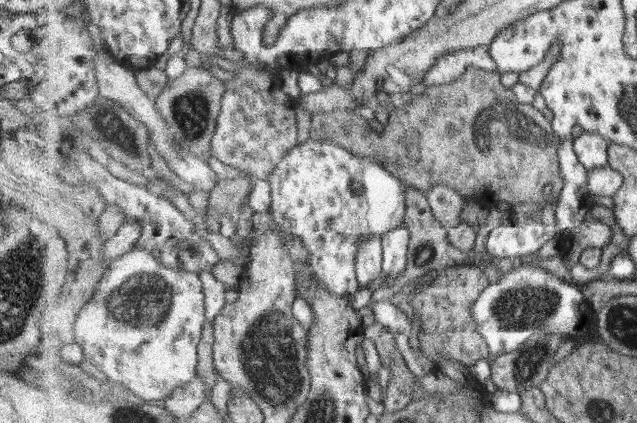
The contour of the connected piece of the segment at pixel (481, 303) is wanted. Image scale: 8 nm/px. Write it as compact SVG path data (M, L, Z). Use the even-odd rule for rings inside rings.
M533 256L515 265L508 273L501 275L498 281L485 288L472 304L477 330L486 339L491 354L499 356L519 350L539 332L562 334L564 338L571 338L574 340L575 349L583 349L594 344L591 338L593 332L598 332L598 317L591 311L591 306L583 298L581 290L577 285L567 283L561 277L557 278L555 274L545 270L539 264L539 259L540 257Z

